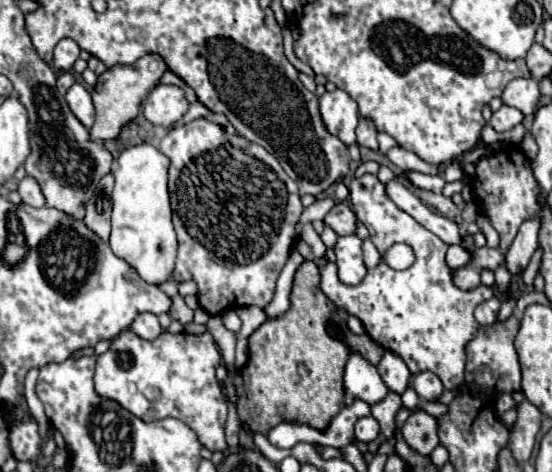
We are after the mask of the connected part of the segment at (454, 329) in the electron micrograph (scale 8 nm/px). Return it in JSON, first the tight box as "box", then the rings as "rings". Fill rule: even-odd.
{"box":[320,174,494,390],"rings":[[[364,174],[362,178],[354,178],[350,182],[350,200],[354,204],[354,212],[358,216],[358,220],[368,228],[370,232],[370,240],[374,242],[374,246],[378,248],[380,254],[384,254],[392,244],[396,242],[404,242],[414,250],[416,262],[408,268],[408,270],[392,270],[390,266],[386,266],[384,262],[380,262],[378,266],[370,268],[366,278],[358,284],[358,286],[346,286],[338,280],[336,268],[332,264],[326,264],[324,270],[320,270],[322,274],[322,282],[320,288],[322,292],[342,310],[346,310],[348,314],[356,316],[368,336],[380,344],[382,348],[398,354],[408,370],[412,374],[418,372],[434,372],[442,384],[444,390],[456,390],[462,382],[464,382],[464,362],[466,362],[466,354],[464,354],[464,346],[468,340],[472,340],[478,332],[478,322],[474,318],[474,308],[484,302],[490,300],[494,296],[494,288],[492,286],[476,286],[472,290],[460,290],[454,280],[452,280],[452,268],[446,264],[446,252],[448,252],[448,244],[442,244],[442,240],[438,240],[438,236],[434,236],[430,230],[422,228],[422,224],[418,224],[408,212],[402,212],[388,196],[384,190],[384,184],[374,176],[374,174]]]}

